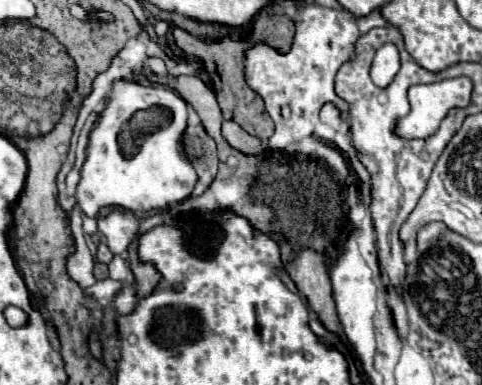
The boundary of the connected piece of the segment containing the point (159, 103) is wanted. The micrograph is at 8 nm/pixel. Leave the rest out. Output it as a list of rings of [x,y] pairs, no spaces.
[[[129,76],[115,80],[89,132],[87,158],[81,166],[81,180],[77,186],[77,204],[81,210],[89,216],[97,216],[105,206],[149,212],[189,198],[197,176],[179,144],[185,126],[187,104],[171,88],[145,86]]]

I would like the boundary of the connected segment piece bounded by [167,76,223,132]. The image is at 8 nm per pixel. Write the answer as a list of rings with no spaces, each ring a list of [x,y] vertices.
[[[177,76],[167,78],[167,84],[175,88],[199,114],[207,132],[221,132],[221,110],[215,92],[199,76]]]

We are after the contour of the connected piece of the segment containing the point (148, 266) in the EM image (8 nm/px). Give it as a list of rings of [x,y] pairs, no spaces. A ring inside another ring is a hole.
[[[133,242],[129,246],[129,264],[131,264],[131,270],[137,280],[137,288],[139,288],[137,296],[143,296],[149,290],[151,292],[155,290],[155,286],[161,282],[161,272],[151,262],[143,262],[137,254],[137,248],[139,248],[139,242]]]

